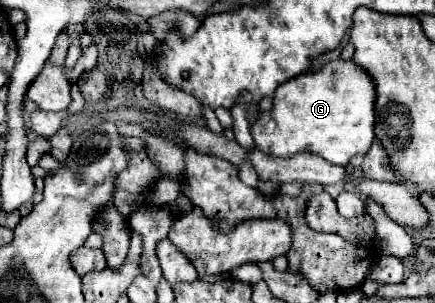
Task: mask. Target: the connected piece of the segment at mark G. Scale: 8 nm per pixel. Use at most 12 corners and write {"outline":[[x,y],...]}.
{"outline":[[332,60],[278,86],[254,146],[346,166],[374,140],[374,84]]}

